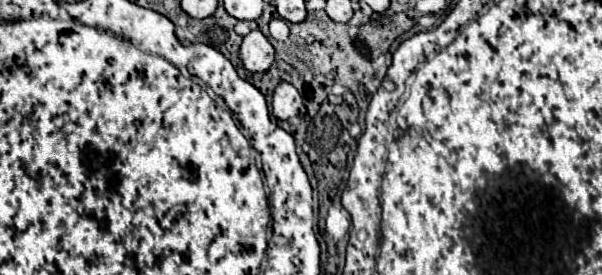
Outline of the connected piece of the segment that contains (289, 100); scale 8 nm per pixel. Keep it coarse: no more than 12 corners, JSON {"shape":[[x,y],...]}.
{"shape":[[292,84],[276,86],[272,114],[278,120],[298,116],[302,96]]}

